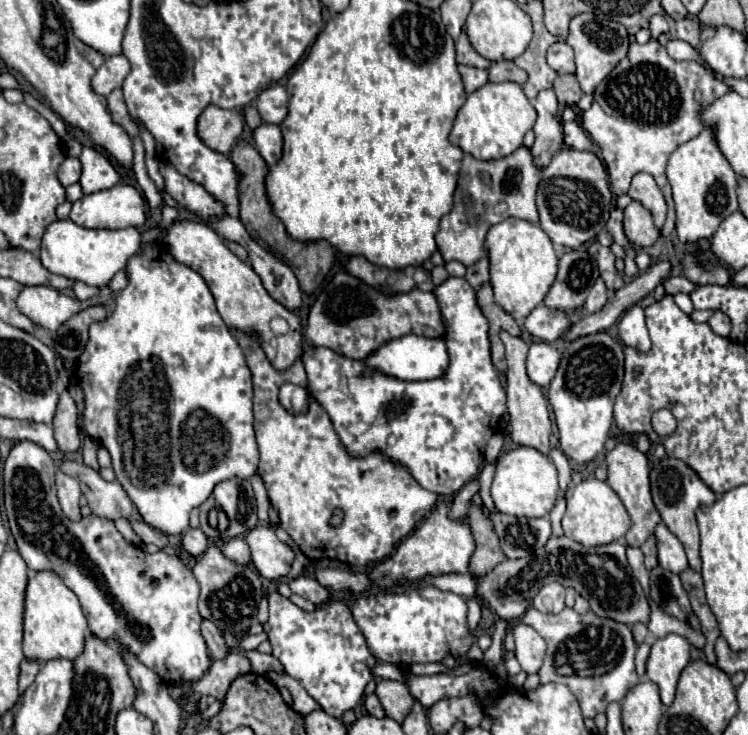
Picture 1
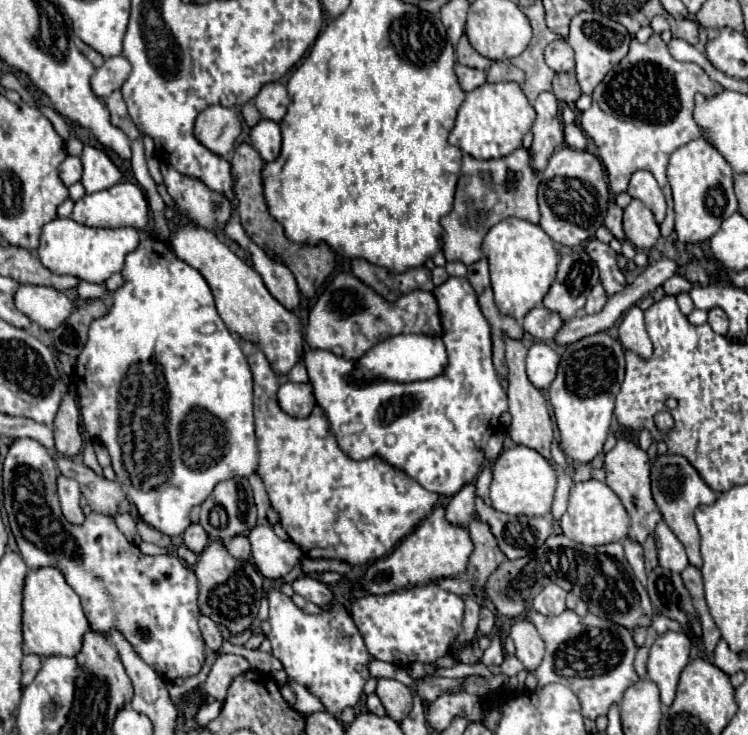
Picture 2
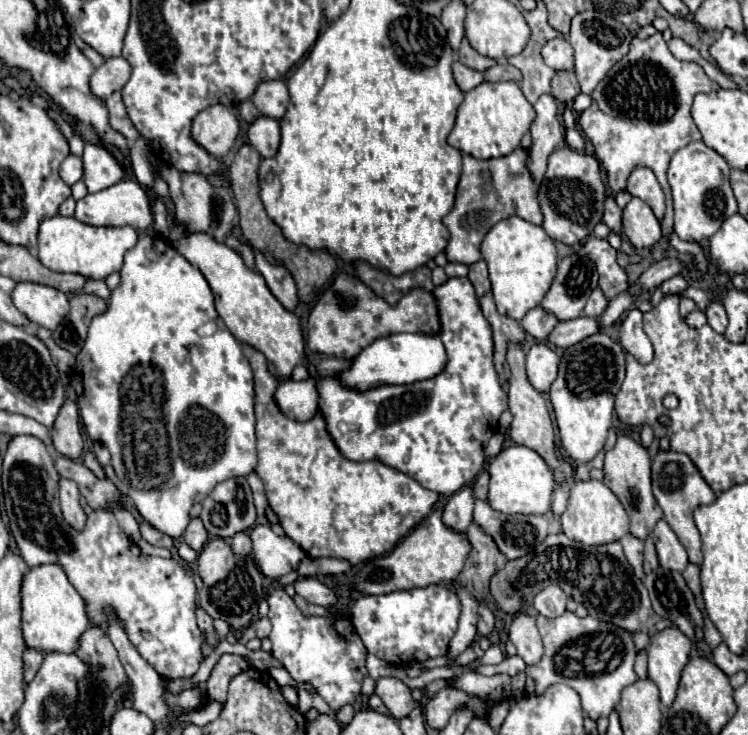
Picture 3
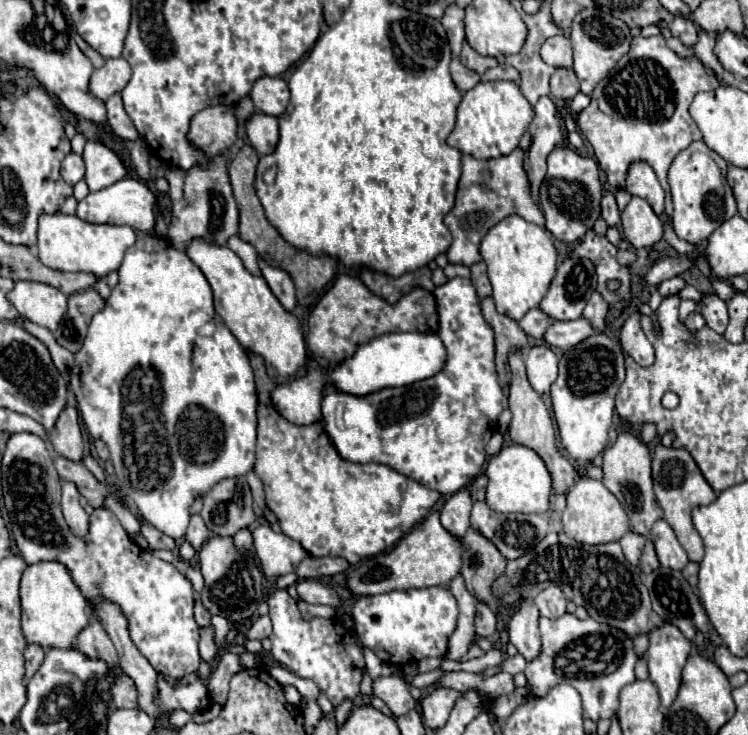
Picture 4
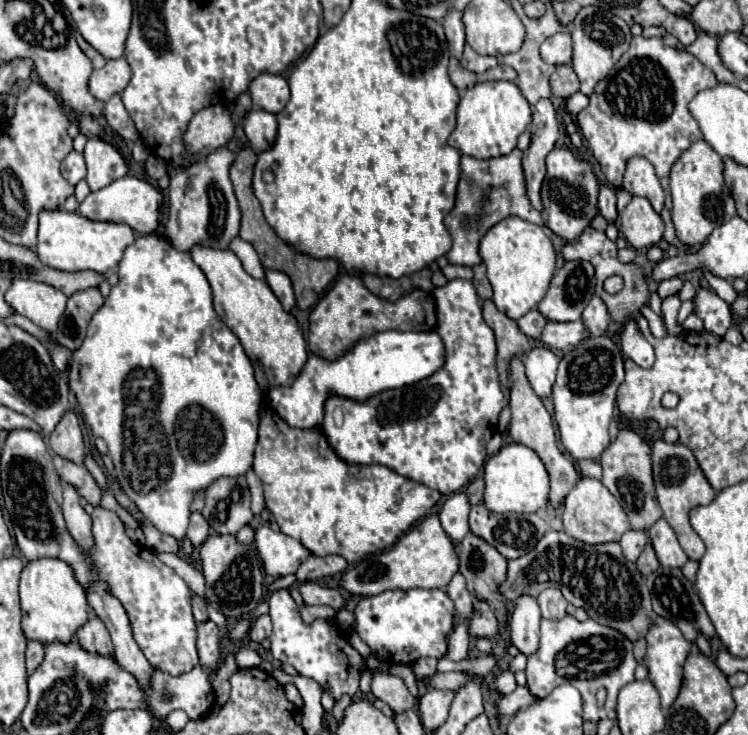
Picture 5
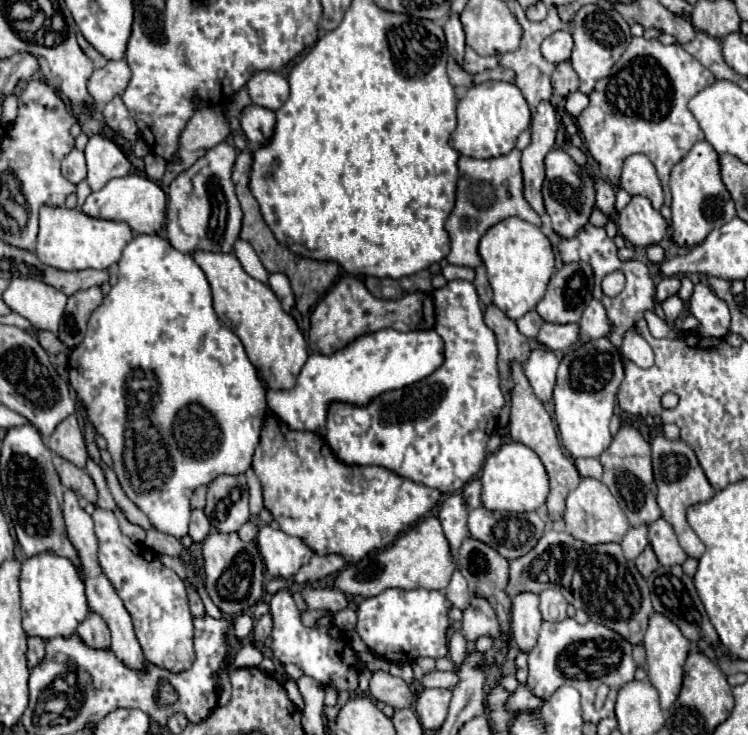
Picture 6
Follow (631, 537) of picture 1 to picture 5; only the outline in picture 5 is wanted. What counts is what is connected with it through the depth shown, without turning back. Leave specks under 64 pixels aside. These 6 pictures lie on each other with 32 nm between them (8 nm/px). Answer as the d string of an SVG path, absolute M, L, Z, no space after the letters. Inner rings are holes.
M622 428L616 440L602 452L600 464L604 468L602 484L614 494L620 502L622 510L628 514L634 530L648 530L658 518L662 518L662 510L656 502L656 488L652 484L652 462L650 462L650 444L630 428Z

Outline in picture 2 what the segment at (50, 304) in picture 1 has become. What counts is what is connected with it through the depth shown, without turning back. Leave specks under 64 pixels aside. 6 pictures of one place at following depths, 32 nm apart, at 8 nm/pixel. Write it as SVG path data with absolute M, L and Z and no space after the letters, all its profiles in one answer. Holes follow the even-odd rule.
M20 284L14 294L16 308L44 330L56 330L74 310L70 298L48 286Z

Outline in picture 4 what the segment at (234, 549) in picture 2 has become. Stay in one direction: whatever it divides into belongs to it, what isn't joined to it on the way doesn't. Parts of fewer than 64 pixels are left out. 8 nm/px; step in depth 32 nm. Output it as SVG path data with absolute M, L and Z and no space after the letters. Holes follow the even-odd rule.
M242 528L242 530L236 532L236 536L234 536L234 544L236 544L238 548L250 550L250 548L252 548L252 532L250 532L248 528Z

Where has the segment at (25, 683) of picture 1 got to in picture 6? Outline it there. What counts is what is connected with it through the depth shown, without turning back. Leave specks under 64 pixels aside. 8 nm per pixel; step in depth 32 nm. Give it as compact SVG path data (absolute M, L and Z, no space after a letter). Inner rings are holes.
M38 636L28 638L28 666L34 668L42 658L44 658L44 640L40 640Z

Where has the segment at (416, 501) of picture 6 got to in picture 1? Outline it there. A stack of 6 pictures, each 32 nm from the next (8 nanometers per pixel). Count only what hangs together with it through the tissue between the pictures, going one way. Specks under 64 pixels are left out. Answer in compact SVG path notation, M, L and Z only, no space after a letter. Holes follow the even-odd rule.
M234 332L234 336L252 370L254 430L260 450L258 474L264 480L272 506L278 508L280 526L308 558L310 548L318 550L322 558L348 566L366 566L390 556L396 544L432 512L438 494L424 490L410 476L408 468L392 464L380 452L352 458L340 444L326 410L314 398L308 414L288 414L278 402L278 388L286 382L306 386L302 360L296 360L286 372L278 372L254 336L242 332ZM334 510L344 514L338 526L330 524Z

